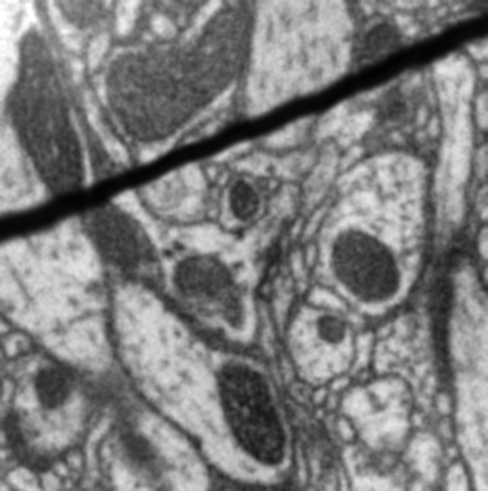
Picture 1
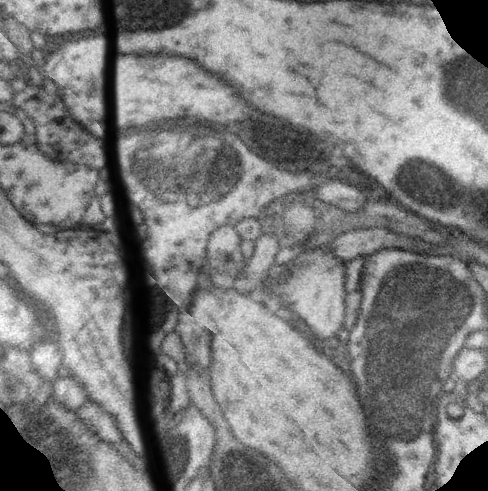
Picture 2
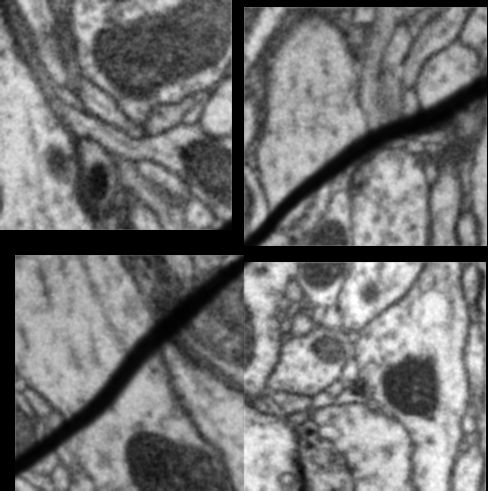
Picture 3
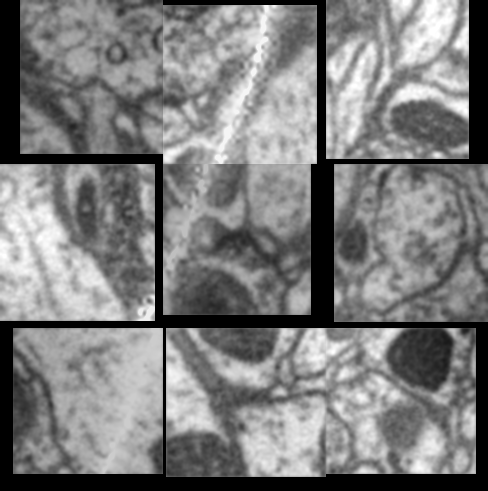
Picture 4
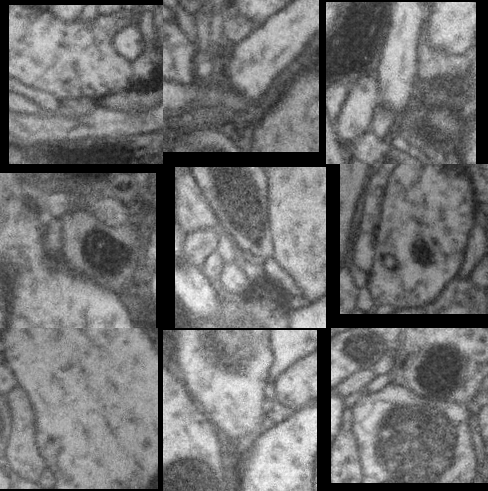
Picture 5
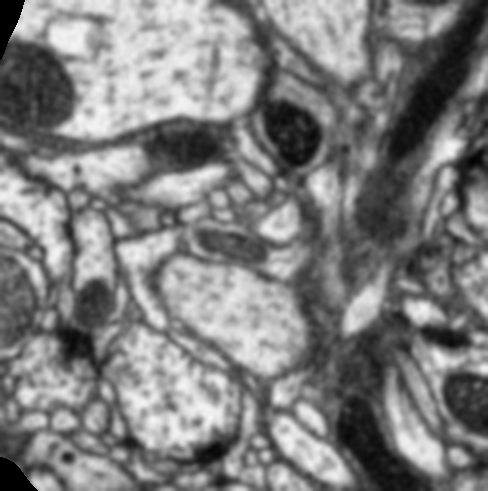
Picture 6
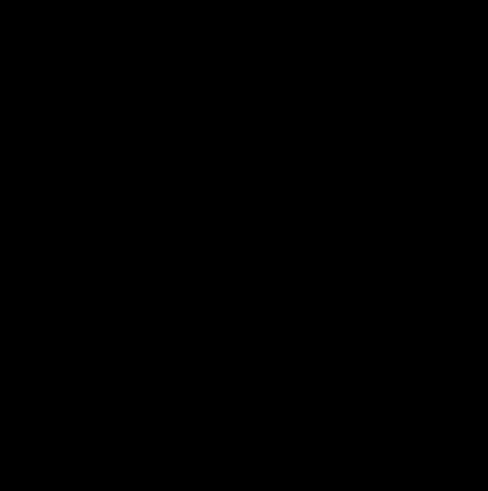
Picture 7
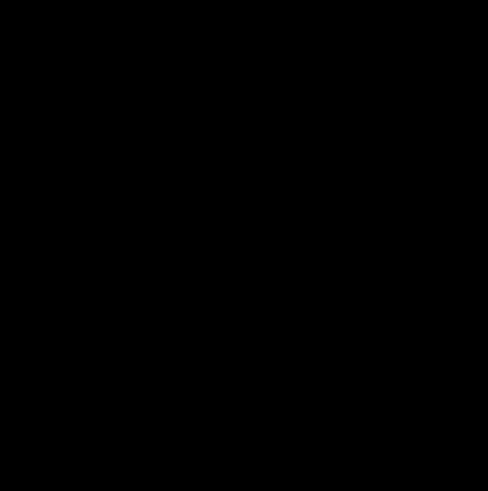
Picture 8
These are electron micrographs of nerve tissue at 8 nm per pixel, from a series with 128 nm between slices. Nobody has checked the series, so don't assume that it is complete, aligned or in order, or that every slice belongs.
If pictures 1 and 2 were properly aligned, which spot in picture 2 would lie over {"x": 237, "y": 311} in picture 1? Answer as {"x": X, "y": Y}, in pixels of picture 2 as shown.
{"x": 160, "y": 175}

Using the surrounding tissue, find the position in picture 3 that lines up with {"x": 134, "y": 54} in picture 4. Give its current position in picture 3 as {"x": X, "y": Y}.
{"x": 111, "y": 50}

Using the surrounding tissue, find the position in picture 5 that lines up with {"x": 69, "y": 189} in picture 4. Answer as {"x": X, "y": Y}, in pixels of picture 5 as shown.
{"x": 71, "y": 198}

